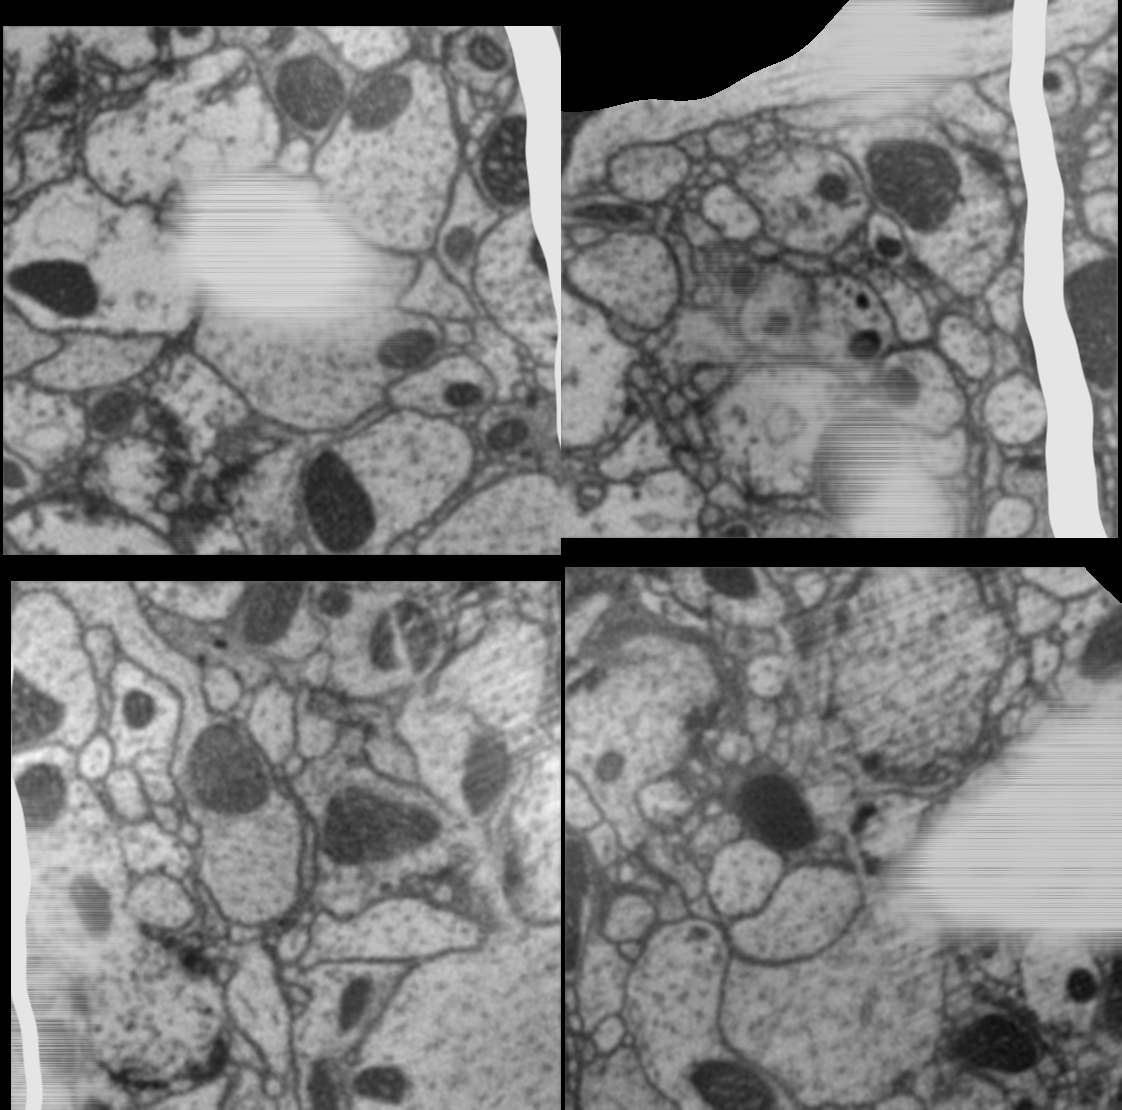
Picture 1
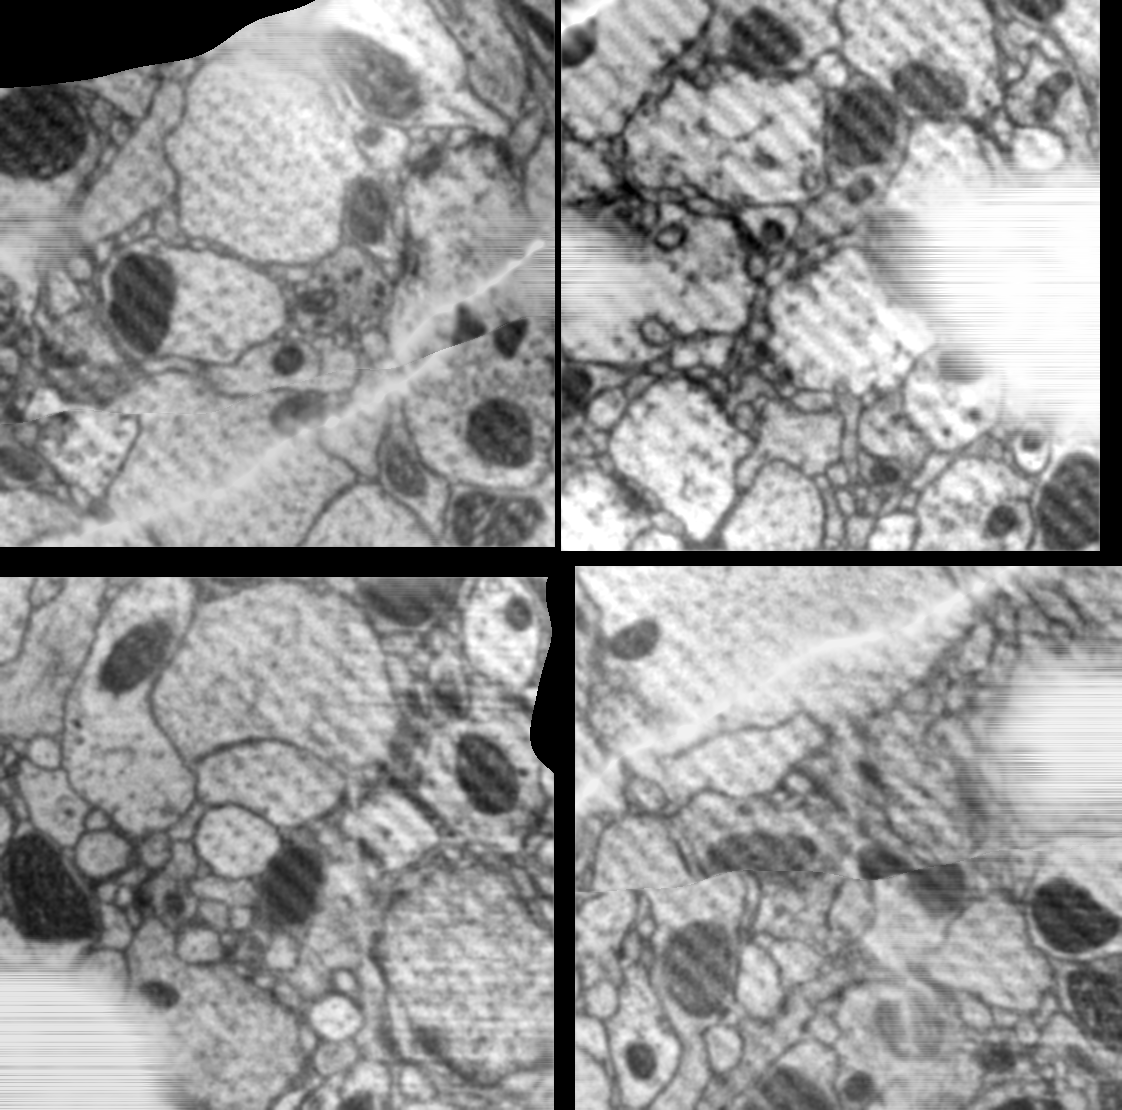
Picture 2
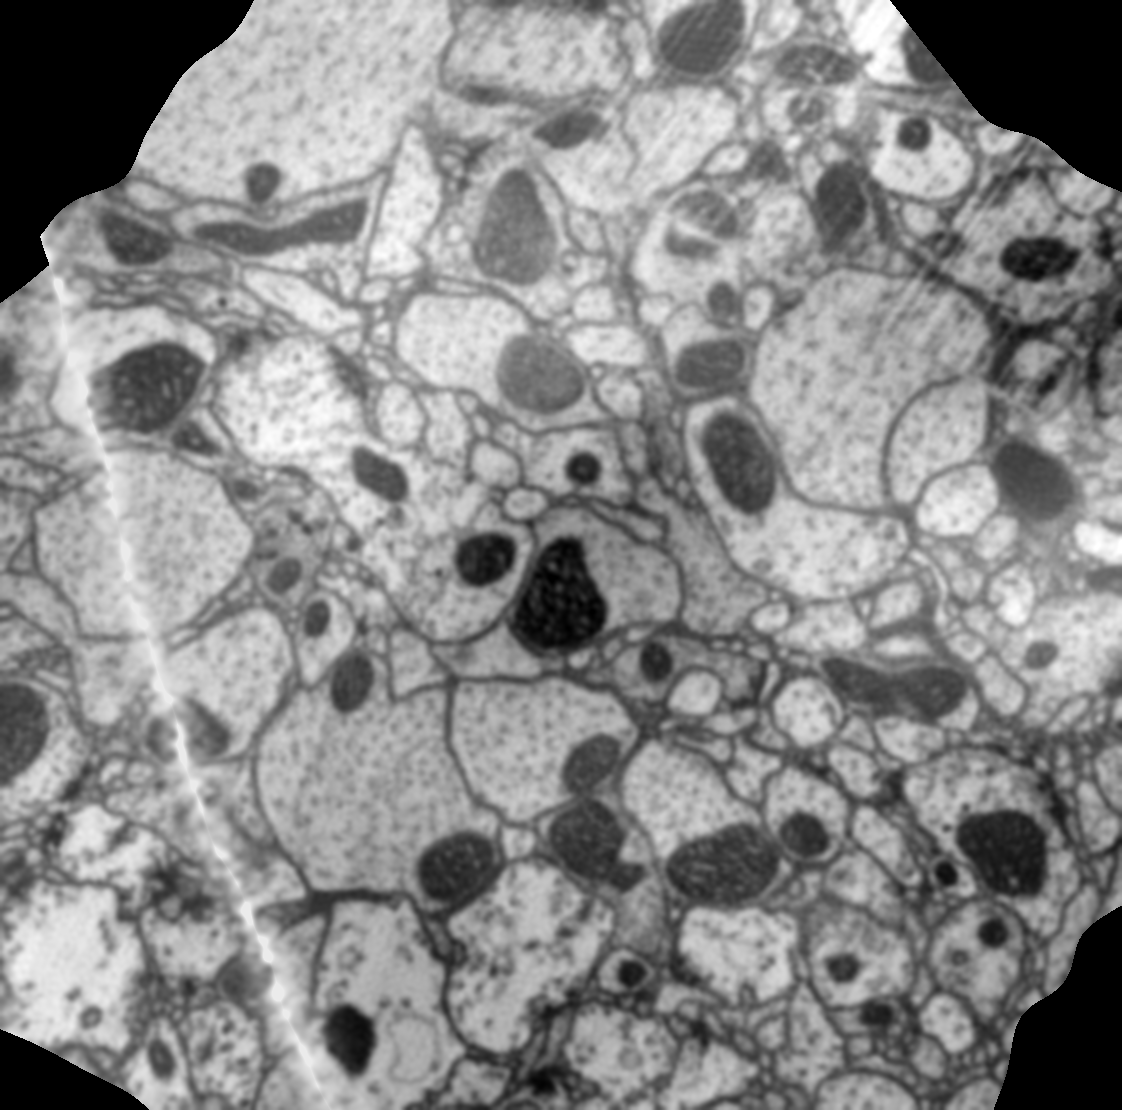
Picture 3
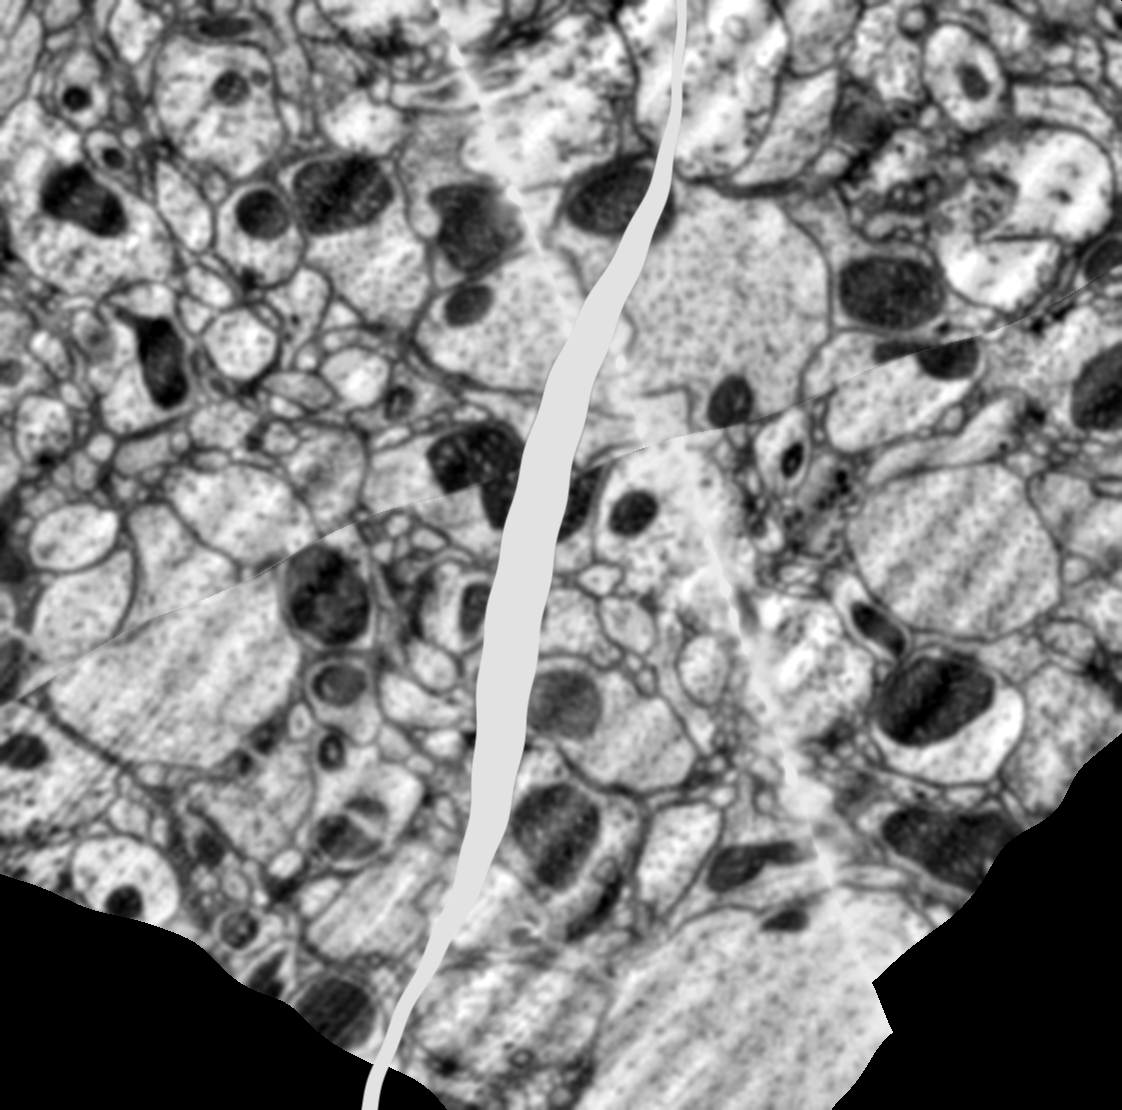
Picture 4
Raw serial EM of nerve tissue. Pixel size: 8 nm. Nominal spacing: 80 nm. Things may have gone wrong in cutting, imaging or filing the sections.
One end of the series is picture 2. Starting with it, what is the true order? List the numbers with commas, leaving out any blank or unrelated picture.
2, 1, 3, 4

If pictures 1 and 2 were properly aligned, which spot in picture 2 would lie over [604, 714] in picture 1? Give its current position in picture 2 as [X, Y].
[176, 1044]

